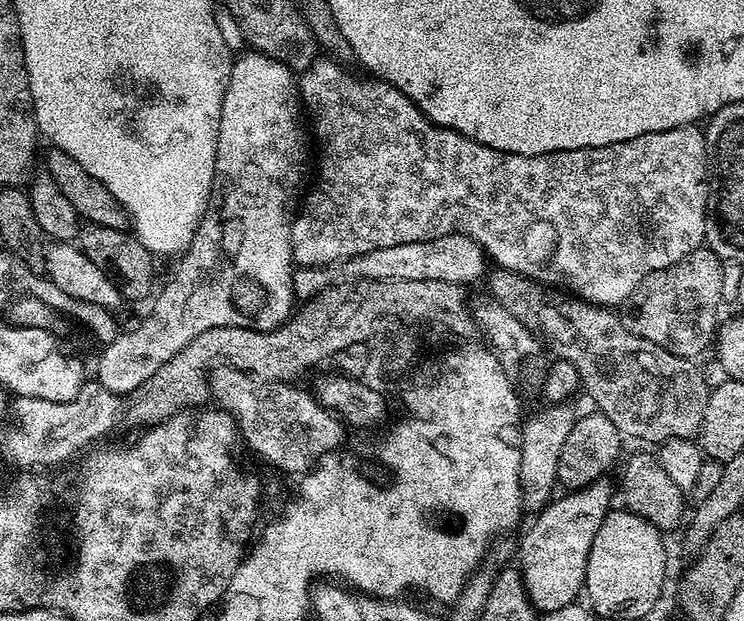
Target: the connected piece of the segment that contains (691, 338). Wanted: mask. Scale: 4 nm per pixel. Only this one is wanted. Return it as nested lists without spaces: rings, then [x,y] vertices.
[[[701,246],[674,266],[650,273],[635,293],[633,308],[628,312],[633,334],[674,355],[699,358],[707,348],[709,351],[721,319],[720,304],[725,303],[724,270],[720,257],[711,248]]]

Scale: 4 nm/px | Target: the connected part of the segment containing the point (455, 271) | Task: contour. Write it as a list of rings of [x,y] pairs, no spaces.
[[[455,232],[426,242],[406,242],[402,246],[388,246],[382,250],[374,250],[370,254],[347,261],[346,268],[353,272],[353,277],[365,280],[433,280],[434,282],[450,282],[467,286],[467,284],[474,283],[475,280],[480,282],[485,279],[484,260],[486,261],[486,253],[478,242],[474,242],[469,236]]]

